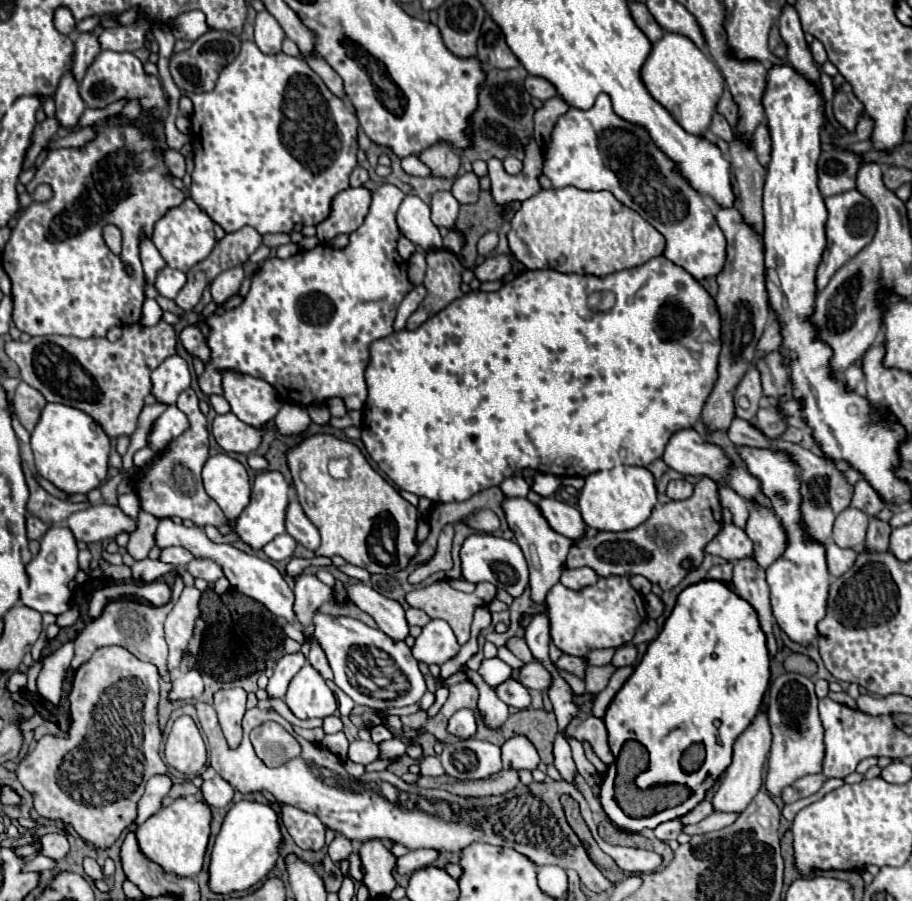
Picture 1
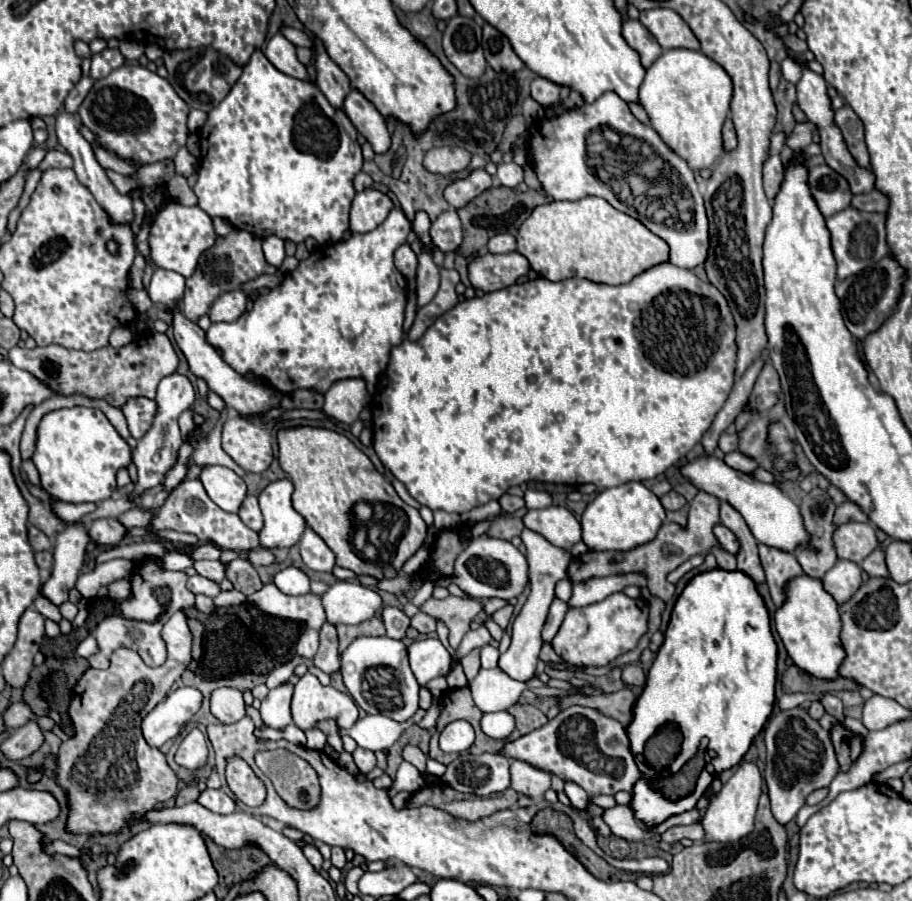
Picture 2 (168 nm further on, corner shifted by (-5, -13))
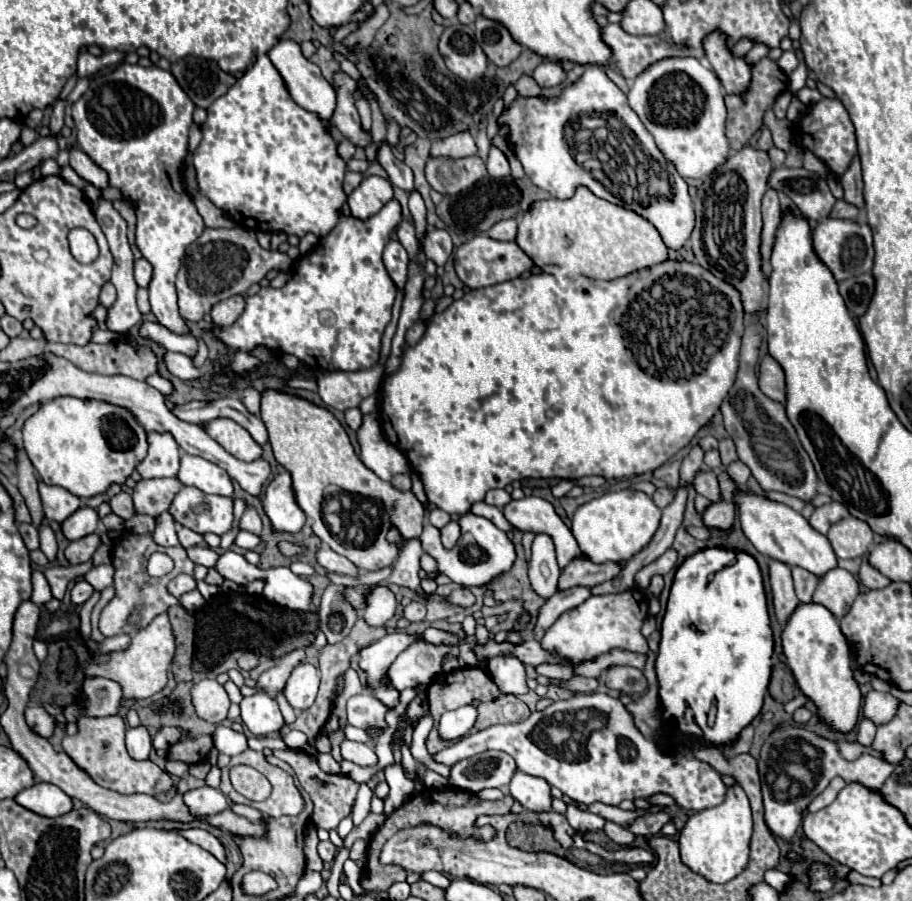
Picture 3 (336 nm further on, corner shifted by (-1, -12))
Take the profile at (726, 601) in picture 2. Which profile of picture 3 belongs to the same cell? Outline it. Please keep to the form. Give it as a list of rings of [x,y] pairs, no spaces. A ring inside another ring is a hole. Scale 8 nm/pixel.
[[[707,548],[689,556],[675,572],[667,610],[661,624],[661,644],[655,660],[659,680],[659,716],[663,720],[677,718],[679,734],[683,740],[703,738],[707,748],[733,744],[741,730],[749,726],[761,712],[763,696],[771,676],[773,634],[769,626],[767,600],[763,578],[755,558],[743,552]],[[717,704],[715,724],[707,726],[707,712]]]

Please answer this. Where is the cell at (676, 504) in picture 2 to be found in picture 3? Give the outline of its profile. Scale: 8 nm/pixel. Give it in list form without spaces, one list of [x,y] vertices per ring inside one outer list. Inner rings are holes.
[[[657,488],[655,494],[653,494],[653,502],[659,506],[659,508],[665,508],[673,502],[675,498],[675,492],[671,488]]]

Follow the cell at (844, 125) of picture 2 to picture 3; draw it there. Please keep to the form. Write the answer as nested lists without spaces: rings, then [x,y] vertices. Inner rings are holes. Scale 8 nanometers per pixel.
[[[859,156],[853,158],[851,166],[847,168],[847,172],[841,176],[841,184],[845,188],[845,200],[853,202],[855,206],[859,206],[859,210],[863,210],[865,202],[863,202],[863,180],[861,180],[861,164],[859,164]]]

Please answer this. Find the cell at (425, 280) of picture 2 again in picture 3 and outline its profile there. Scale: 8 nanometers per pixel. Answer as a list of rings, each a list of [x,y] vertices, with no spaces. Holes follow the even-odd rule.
[[[401,222],[399,228],[397,228],[397,236],[399,236],[399,242],[403,244],[403,248],[407,250],[407,254],[411,258],[415,258],[419,252],[421,252],[421,240],[417,238],[417,232],[415,228],[409,224],[409,222]]]

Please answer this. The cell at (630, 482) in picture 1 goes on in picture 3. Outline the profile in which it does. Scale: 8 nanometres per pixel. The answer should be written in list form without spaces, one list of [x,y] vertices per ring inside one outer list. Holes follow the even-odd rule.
[[[625,488],[617,492],[607,492],[579,506],[571,520],[571,530],[581,552],[593,562],[599,562],[599,564],[607,560],[625,562],[651,542],[653,534],[659,528],[659,518],[661,518],[661,510],[647,494]]]

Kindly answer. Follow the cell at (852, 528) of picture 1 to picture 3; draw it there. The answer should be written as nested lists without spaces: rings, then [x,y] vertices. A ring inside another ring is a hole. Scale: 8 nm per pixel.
[[[847,516],[829,528],[827,538],[837,558],[859,558],[869,552],[873,532],[867,522]]]

